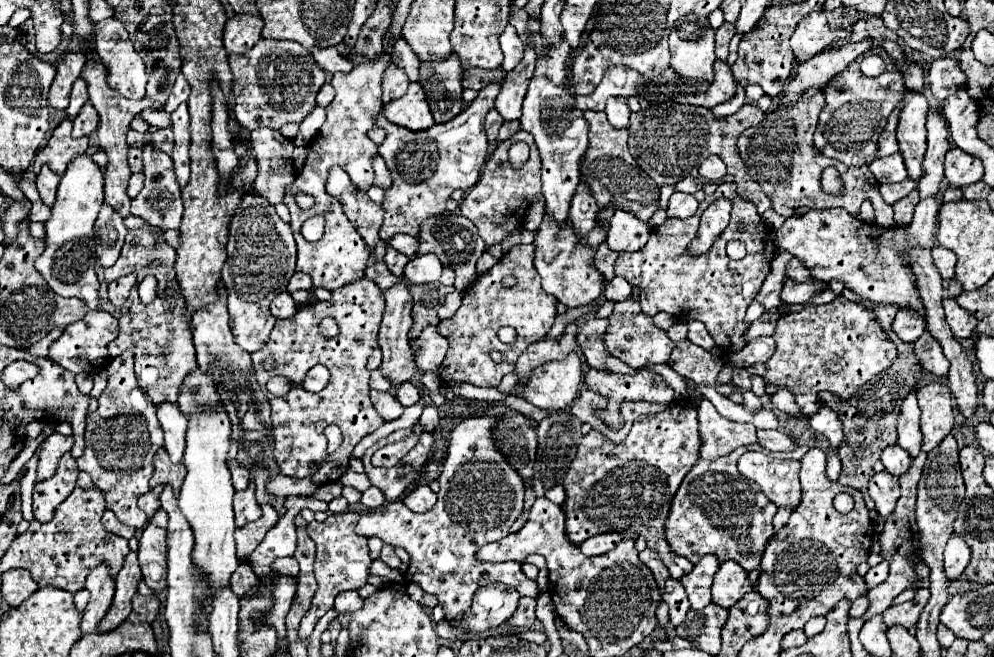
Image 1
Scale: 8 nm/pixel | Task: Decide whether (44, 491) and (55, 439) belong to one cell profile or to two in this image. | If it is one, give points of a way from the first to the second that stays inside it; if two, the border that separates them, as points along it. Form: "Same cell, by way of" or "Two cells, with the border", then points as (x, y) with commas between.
Two cells, with the border (37, 482), (52, 478), (55, 475), (55, 472), (57, 472), (59, 460), (63, 457), (63, 454), (71, 451)

